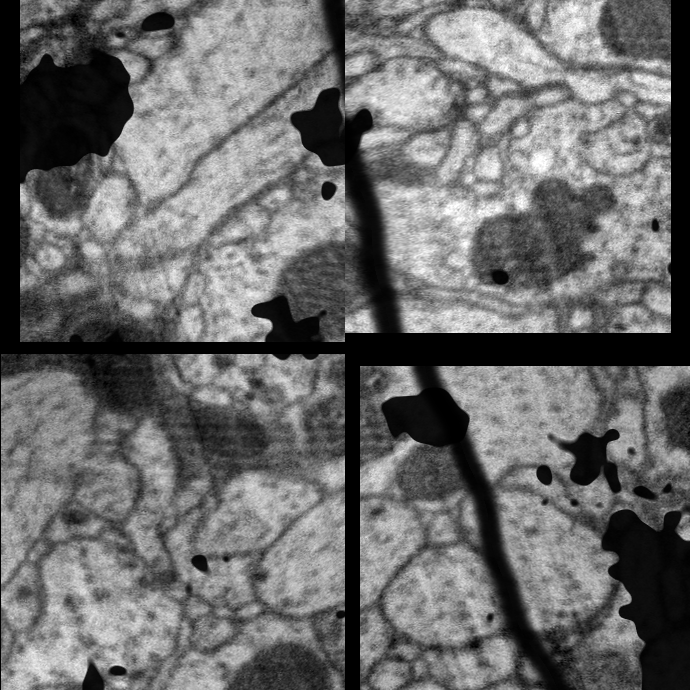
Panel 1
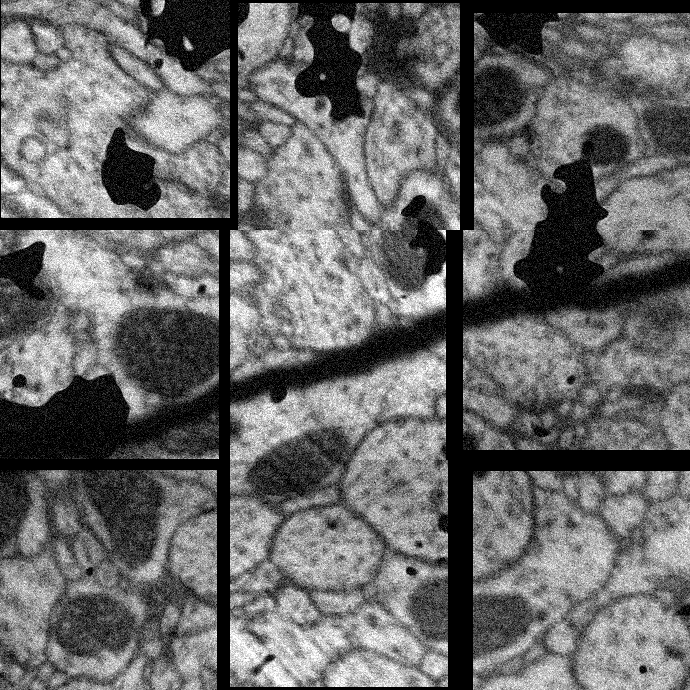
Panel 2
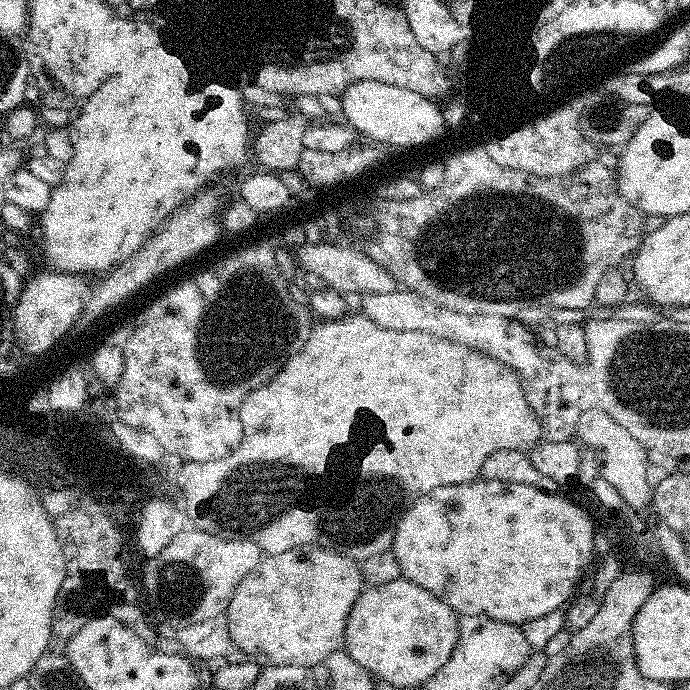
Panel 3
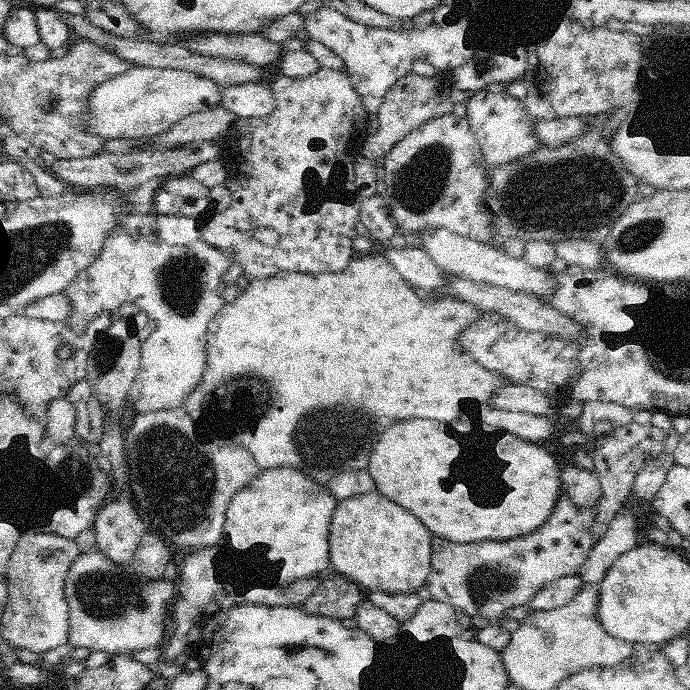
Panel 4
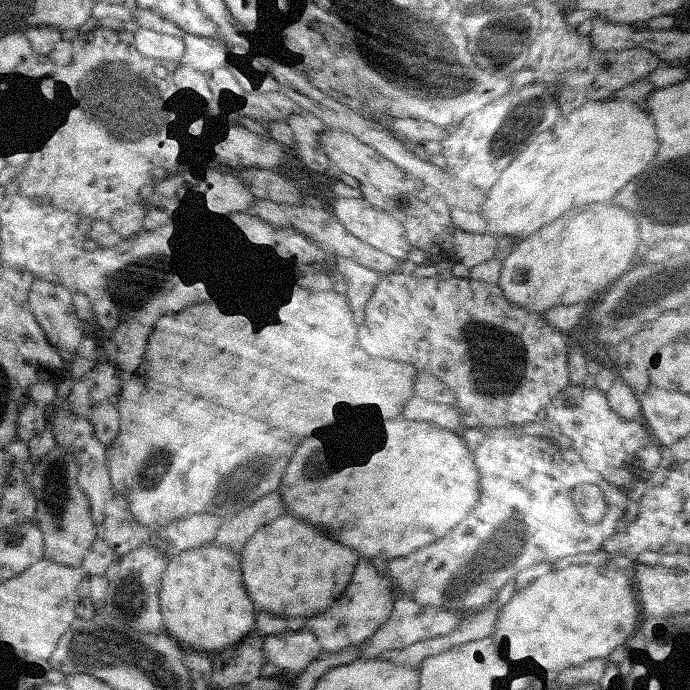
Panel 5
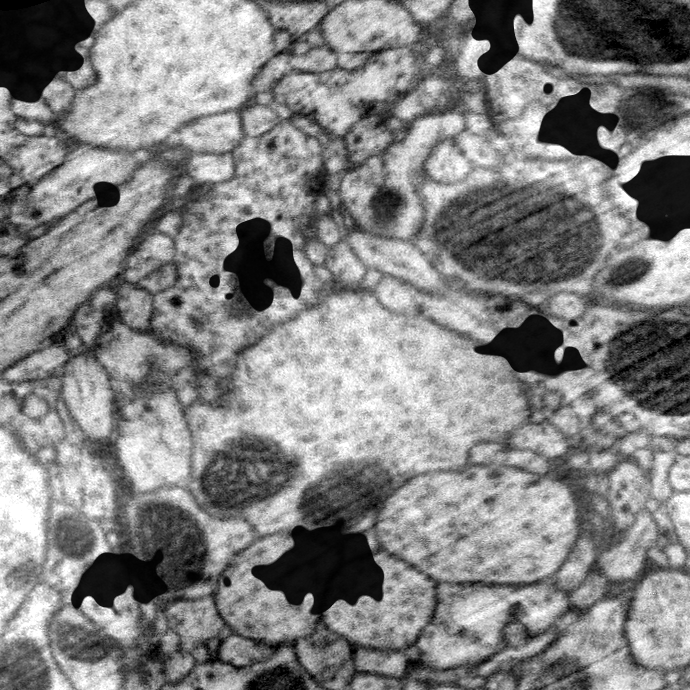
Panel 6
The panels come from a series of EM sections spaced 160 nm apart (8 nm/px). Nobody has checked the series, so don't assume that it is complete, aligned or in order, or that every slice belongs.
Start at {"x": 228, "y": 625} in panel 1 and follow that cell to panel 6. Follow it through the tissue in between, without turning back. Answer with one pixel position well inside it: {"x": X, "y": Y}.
{"x": 237, "y": 651}

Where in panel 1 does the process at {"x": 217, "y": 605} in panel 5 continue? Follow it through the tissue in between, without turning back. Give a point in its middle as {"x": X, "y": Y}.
{"x": 329, "y": 555}

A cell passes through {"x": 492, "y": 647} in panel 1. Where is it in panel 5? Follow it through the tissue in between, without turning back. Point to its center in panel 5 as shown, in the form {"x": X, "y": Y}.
{"x": 525, "y": 516}

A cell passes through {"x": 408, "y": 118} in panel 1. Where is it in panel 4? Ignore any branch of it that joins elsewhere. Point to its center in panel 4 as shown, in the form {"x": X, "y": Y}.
{"x": 374, "y": 59}

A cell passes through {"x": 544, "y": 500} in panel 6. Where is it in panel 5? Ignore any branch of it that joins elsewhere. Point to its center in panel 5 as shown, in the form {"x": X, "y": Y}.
{"x": 401, "y": 482}

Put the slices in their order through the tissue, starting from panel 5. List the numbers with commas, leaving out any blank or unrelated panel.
5, 2, 4, 6, 3, 1

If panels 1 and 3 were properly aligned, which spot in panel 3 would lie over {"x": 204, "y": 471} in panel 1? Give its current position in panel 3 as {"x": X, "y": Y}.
{"x": 159, "y": 531}

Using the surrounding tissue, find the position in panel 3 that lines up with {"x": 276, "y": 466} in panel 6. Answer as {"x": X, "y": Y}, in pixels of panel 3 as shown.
{"x": 271, "y": 494}

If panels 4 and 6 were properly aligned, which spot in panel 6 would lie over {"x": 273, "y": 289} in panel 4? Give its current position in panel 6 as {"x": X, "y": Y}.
{"x": 260, "y": 352}

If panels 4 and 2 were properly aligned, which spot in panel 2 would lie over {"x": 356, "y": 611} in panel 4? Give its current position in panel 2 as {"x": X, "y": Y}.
{"x": 286, "y": 602}

